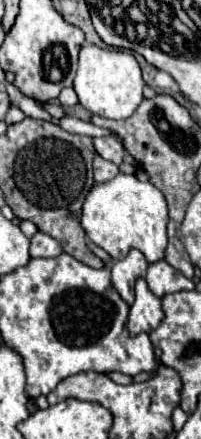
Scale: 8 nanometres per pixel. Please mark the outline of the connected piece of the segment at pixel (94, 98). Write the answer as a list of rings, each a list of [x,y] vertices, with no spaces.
[[[92,43],[82,45],[78,71],[74,79],[74,91],[78,95],[80,105],[86,107],[92,115],[100,115],[106,119],[128,119],[144,99],[142,89],[142,73],[132,51],[102,49]]]

